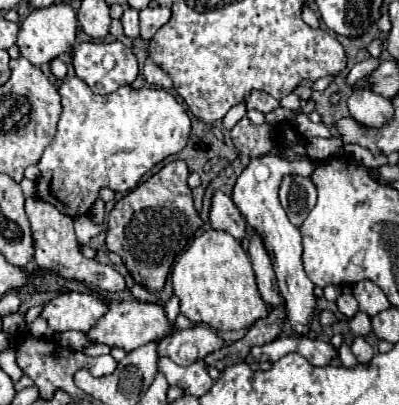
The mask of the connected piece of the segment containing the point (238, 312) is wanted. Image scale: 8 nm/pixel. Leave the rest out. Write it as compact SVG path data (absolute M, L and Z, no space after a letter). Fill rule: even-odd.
M207 230L199 234L181 254L171 270L173 294L179 298L181 314L195 324L207 324L213 330L241 330L255 320L265 318L269 308L263 304L251 260L241 244L227 232Z

